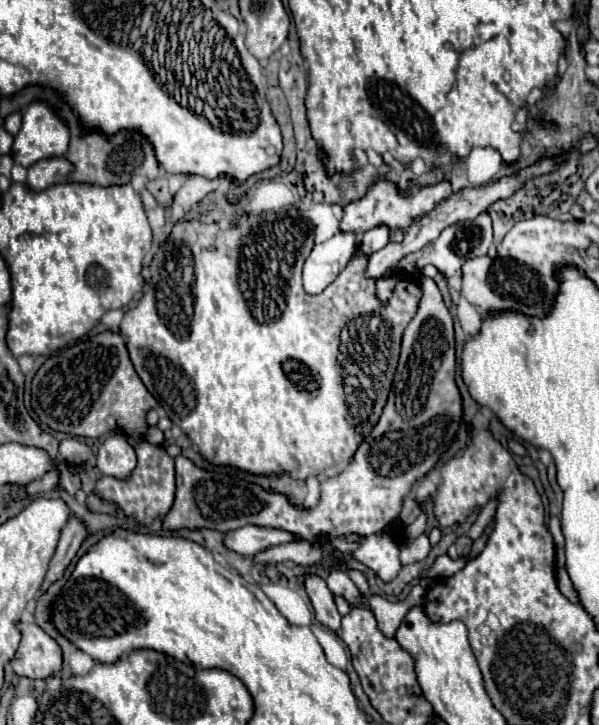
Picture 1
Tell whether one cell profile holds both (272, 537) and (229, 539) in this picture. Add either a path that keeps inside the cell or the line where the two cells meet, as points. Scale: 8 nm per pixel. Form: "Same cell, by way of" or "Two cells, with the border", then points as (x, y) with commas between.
Same cell, by way of (249, 533)

